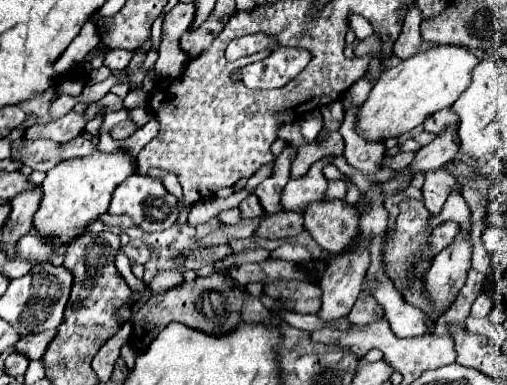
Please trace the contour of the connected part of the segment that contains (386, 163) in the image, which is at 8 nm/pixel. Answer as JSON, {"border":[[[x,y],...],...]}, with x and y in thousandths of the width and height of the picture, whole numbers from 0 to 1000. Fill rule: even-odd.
{"border":[[[791,392],[791,397],[775,403],[775,408],[759,403],[755,418],[751,418],[751,434],[767,434],[767,439],[775,439],[775,444],[795,444],[795,439],[815,418],[815,403],[819,403],[819,397],[799,397],[799,392]]]}

